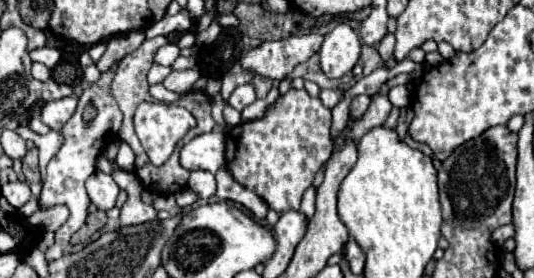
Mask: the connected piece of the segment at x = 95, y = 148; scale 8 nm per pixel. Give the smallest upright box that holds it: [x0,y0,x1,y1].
[39,62,123,262]

